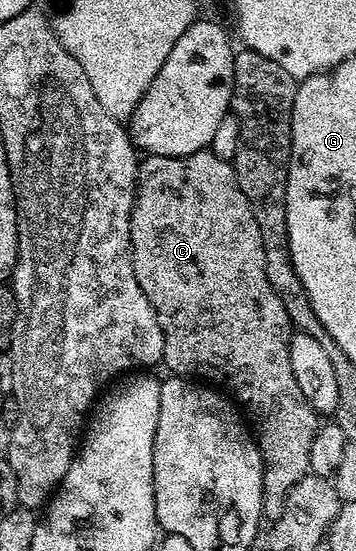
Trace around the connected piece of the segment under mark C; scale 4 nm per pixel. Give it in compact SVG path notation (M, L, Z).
M209 148L182 158L168 158L158 154L142 157L137 168L137 195L133 197L129 253L133 255L135 280L139 284L139 288L143 288L147 300L151 300L161 325L161 331L163 331L163 340L165 341L163 366L169 369L170 375L188 376L190 379L200 380L202 383L212 384L217 388L224 388L240 403L251 423L251 430L256 437L257 446L261 450L261 459L265 469L261 513L269 520L283 516L283 508L287 506L287 496L291 492L291 488L295 488L295 484L299 484L299 480L303 480L310 473L311 440L315 440L317 435L319 415L316 410L311 408L311 404L307 404L307 396L303 396L303 392L299 392L299 384L295 381L295 372L291 372L291 352L289 351L291 323L283 300L277 295L275 288L271 288L271 280L267 280L267 264L263 256L263 240L259 232L259 224L255 220L247 196L243 196L243 188L239 188L239 180L237 173L233 170L232 161L228 158L220 158Z

